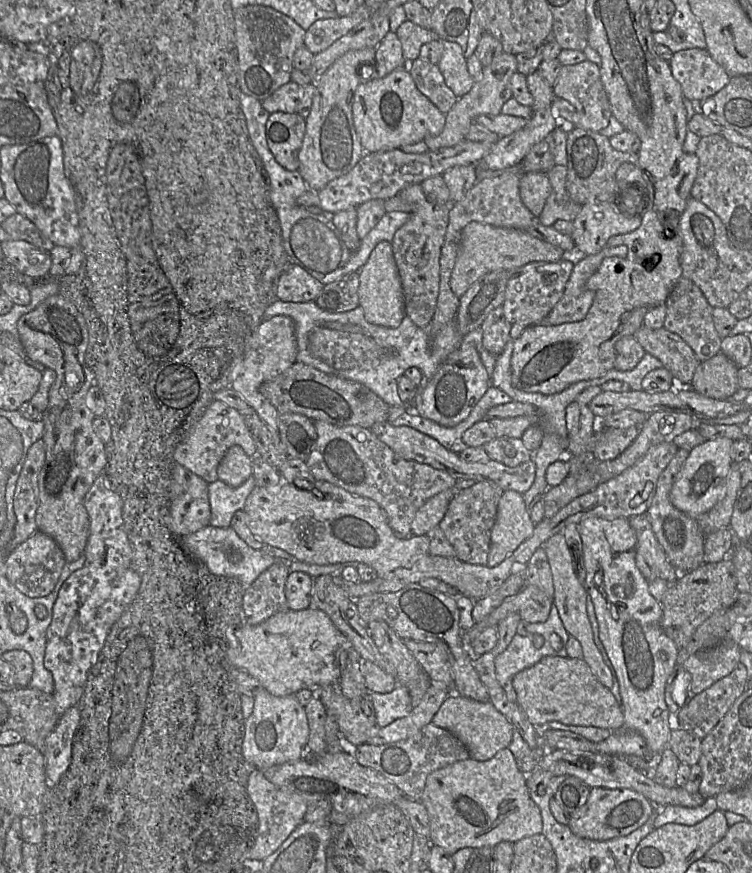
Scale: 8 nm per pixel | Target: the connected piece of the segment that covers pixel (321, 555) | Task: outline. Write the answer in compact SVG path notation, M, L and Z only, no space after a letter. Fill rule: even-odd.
M315 480L311 489L297 488L293 483L282 481L276 487L255 486L248 496L244 508L247 523L252 533L264 545L278 547L295 560L317 565L348 562L363 562L382 578L393 570L411 564L416 558L428 554L427 535L412 535L407 539L396 537L390 528L383 509L374 500L349 493L326 481Z

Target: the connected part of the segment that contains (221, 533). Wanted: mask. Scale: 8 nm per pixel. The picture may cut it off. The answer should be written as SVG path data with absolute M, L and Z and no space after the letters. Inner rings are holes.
M208 525L189 535L181 535L179 543L186 554L197 564L205 564L214 574L238 579L244 586L244 591L269 568L277 559L267 555L262 549L249 546L231 527L215 527Z

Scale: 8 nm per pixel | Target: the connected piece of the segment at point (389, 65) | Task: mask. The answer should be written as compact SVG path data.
M388 32L376 47L375 62L371 66L373 68L370 65L360 67L368 67L368 70L377 72L378 78L383 78L396 69L408 67L403 57L402 45L394 32Z

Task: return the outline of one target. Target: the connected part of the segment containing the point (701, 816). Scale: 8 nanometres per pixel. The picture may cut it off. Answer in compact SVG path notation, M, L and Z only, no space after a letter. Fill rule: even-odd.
M715 797L705 799L702 805L694 808L677 805L657 808L654 828L657 829L668 823L693 826L704 820L716 810L718 810L718 806Z

